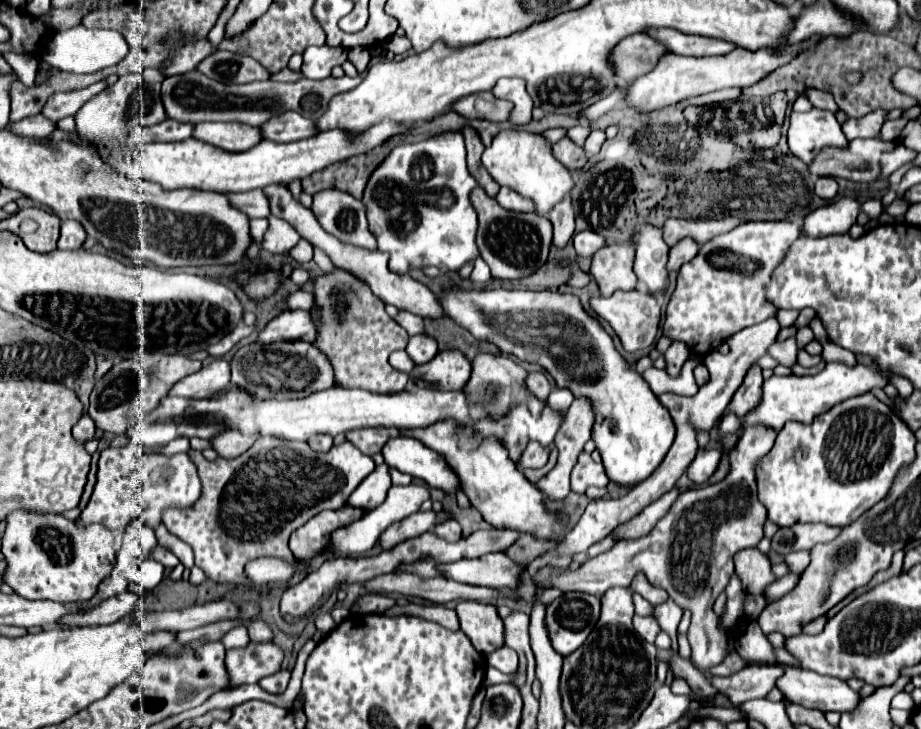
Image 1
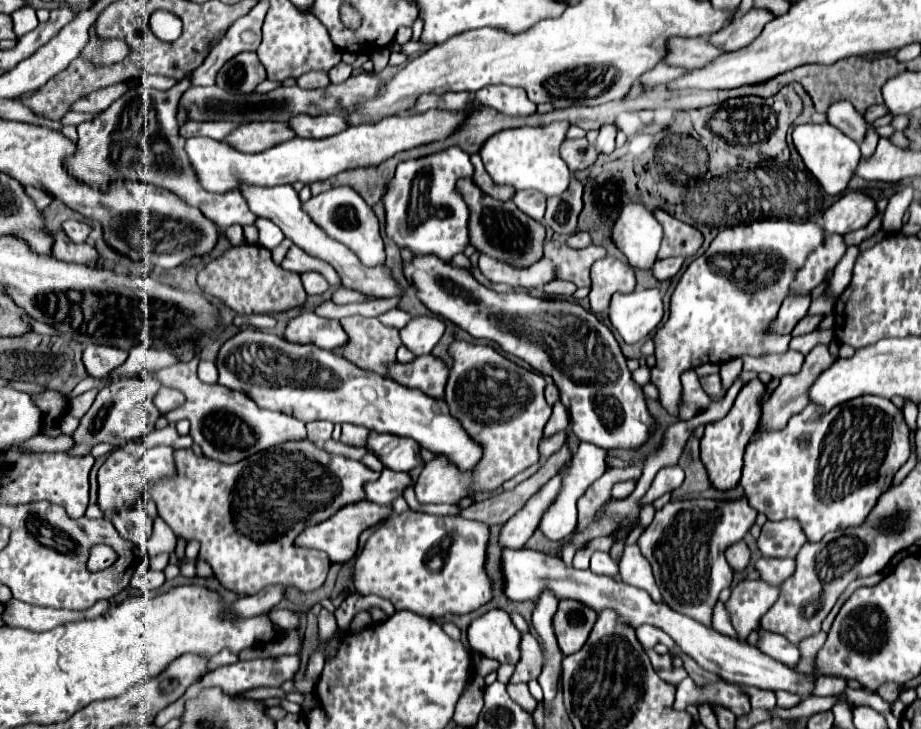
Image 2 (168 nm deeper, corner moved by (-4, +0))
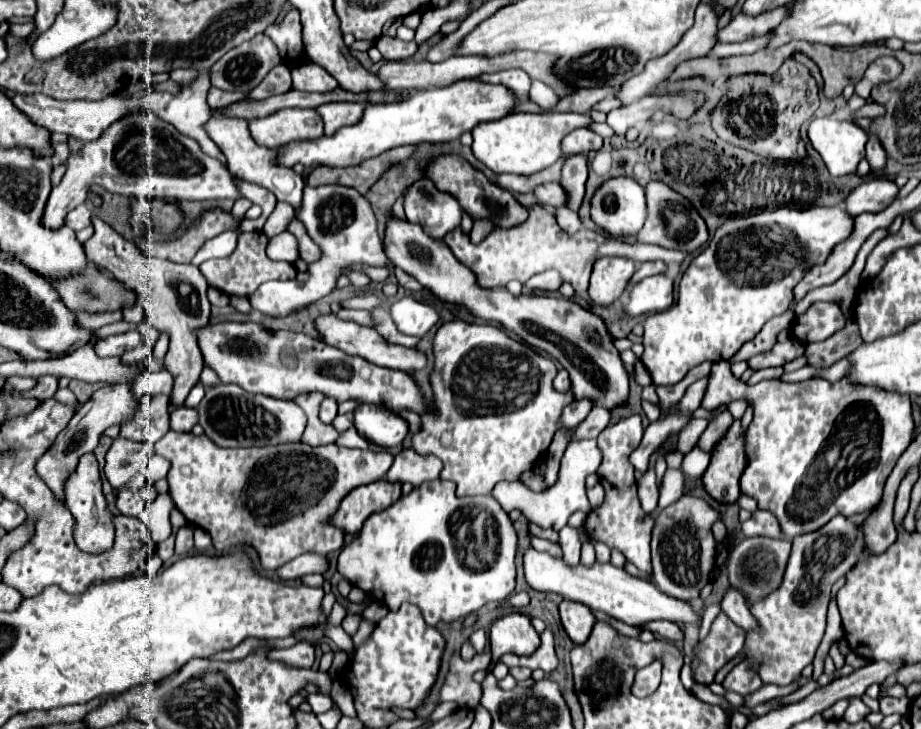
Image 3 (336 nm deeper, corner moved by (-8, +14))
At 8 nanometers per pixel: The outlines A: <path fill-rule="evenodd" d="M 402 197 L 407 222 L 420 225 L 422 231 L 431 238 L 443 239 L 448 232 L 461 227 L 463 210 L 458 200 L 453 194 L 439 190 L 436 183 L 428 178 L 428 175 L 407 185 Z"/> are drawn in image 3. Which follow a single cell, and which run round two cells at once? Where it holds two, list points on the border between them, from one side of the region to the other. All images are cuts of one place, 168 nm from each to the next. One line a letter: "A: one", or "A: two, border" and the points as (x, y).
A: one

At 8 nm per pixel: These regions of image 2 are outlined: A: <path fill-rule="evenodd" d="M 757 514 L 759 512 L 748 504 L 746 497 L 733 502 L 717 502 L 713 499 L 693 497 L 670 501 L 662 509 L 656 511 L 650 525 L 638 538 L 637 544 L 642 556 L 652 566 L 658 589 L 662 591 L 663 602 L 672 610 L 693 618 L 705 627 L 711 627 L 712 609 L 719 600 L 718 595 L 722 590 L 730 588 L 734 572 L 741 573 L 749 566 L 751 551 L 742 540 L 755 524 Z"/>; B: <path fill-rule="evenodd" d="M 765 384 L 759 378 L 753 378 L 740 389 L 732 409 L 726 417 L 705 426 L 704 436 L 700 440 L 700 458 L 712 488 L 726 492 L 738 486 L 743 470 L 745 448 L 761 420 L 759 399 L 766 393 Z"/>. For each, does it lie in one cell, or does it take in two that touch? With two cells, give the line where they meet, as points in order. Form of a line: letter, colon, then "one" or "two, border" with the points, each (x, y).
A: two, border (741, 541), (732, 543), (723, 552), (727, 563), (734, 571)
B: one

